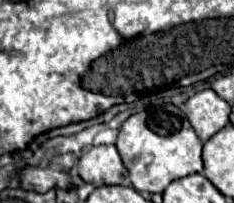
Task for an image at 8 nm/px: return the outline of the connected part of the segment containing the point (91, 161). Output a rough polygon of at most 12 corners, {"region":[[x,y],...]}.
{"region":[[115,146],[85,148],[77,174],[95,186],[121,184]]}

